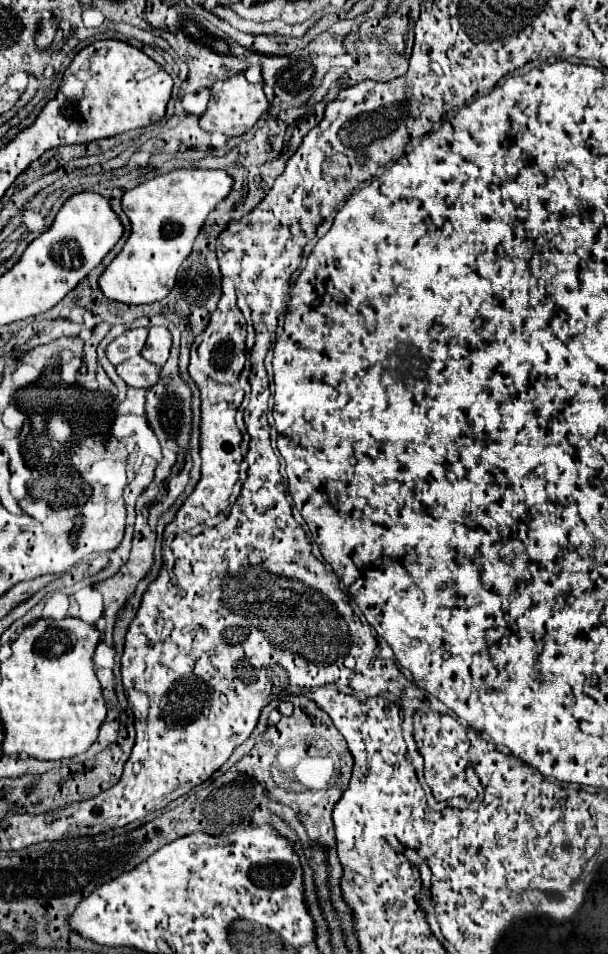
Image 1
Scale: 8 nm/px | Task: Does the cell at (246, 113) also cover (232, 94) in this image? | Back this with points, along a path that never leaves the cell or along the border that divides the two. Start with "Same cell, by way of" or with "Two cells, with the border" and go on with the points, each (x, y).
Same cell, by way of (236, 103)

